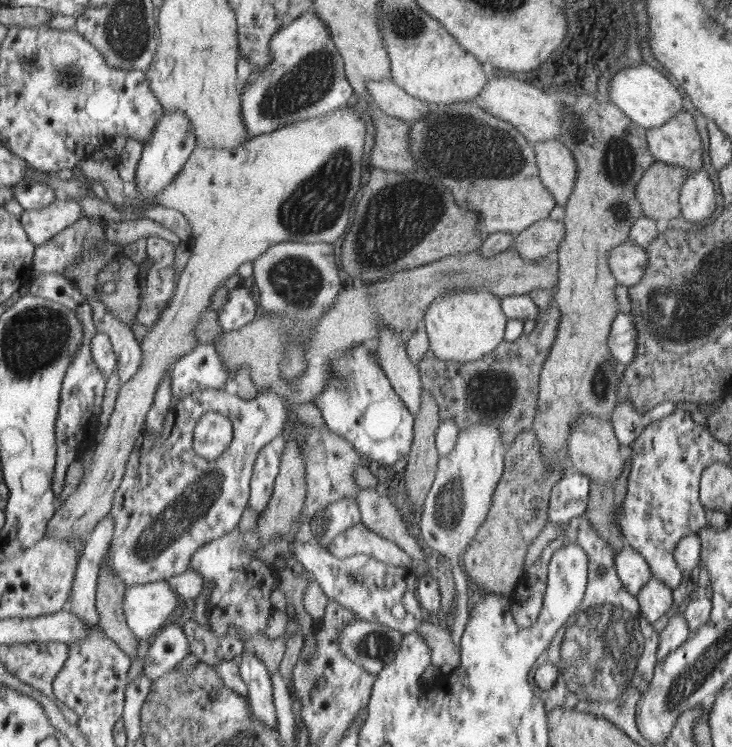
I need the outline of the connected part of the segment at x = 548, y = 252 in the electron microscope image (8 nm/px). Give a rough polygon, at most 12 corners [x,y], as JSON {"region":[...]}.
{"region":[[539,220],[510,250],[528,260],[558,253],[563,221]]}

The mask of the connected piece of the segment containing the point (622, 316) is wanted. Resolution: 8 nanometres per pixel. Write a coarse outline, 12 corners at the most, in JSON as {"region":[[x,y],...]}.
{"region":[[618,312],[609,330],[611,355],[628,364],[637,354],[631,312]]}

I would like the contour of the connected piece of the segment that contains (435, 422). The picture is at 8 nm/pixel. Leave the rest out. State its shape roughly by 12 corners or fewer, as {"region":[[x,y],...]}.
{"region":[[422,391],[404,482],[420,516],[436,478],[441,414]]}

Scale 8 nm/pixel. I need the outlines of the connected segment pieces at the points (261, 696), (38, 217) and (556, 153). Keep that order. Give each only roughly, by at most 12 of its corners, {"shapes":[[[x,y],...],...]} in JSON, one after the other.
{"shapes":[[[248,649],[237,659],[254,715],[277,731],[268,668]],[[76,200],[24,210],[21,225],[35,246],[84,216]],[[560,140],[538,142],[541,181],[565,206],[577,162]]]}

